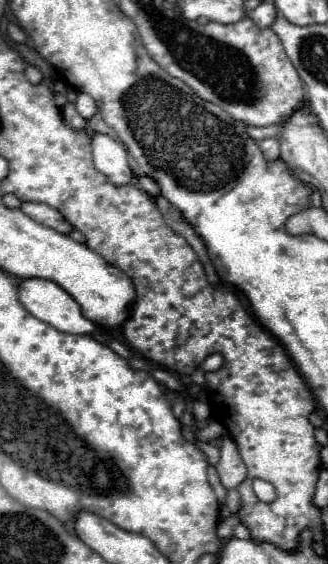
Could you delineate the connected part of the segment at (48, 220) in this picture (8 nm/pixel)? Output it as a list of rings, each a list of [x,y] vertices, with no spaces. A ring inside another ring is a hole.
[[[25,202],[25,204],[21,204],[21,210],[29,218],[33,218],[35,222],[39,222],[43,226],[49,226],[49,228],[61,232],[61,234],[69,234],[73,230],[73,226],[67,220],[63,220],[63,216],[59,212],[55,212],[55,208],[51,208],[51,206],[35,204],[35,202]]]

